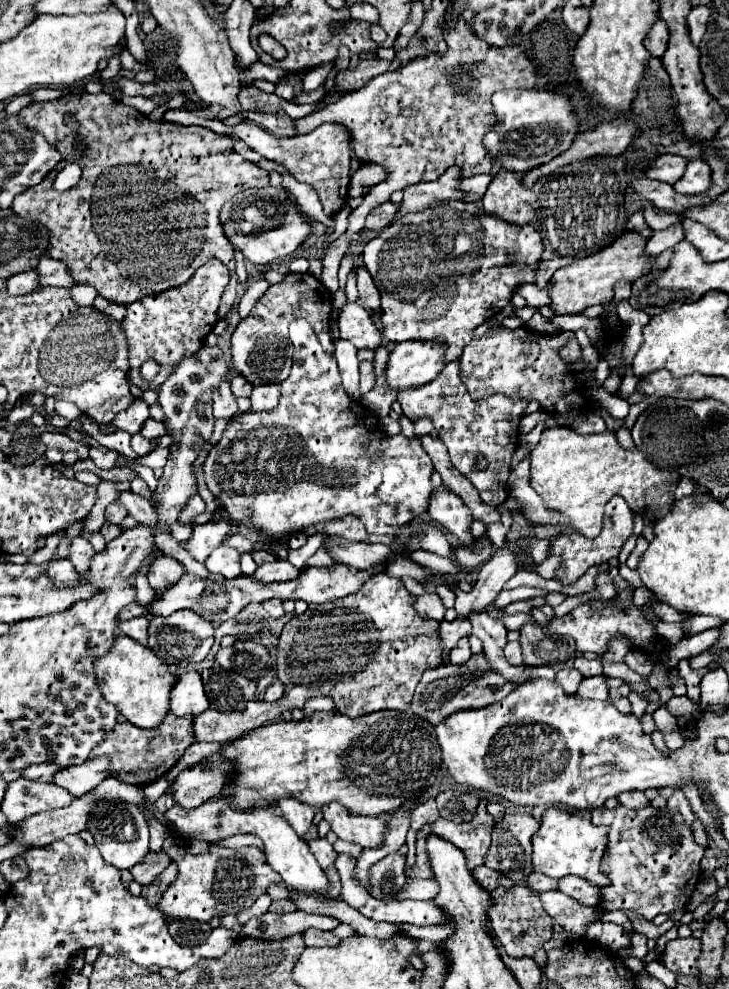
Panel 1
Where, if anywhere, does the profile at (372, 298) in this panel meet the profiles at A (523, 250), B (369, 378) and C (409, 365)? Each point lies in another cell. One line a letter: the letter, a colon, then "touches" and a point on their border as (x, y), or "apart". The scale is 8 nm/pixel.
A: touches (373, 282)
B: apart
C: apart

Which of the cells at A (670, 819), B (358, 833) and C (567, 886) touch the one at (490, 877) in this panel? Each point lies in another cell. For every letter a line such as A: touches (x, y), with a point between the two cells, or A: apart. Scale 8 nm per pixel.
A: apart
B: apart
C: apart

